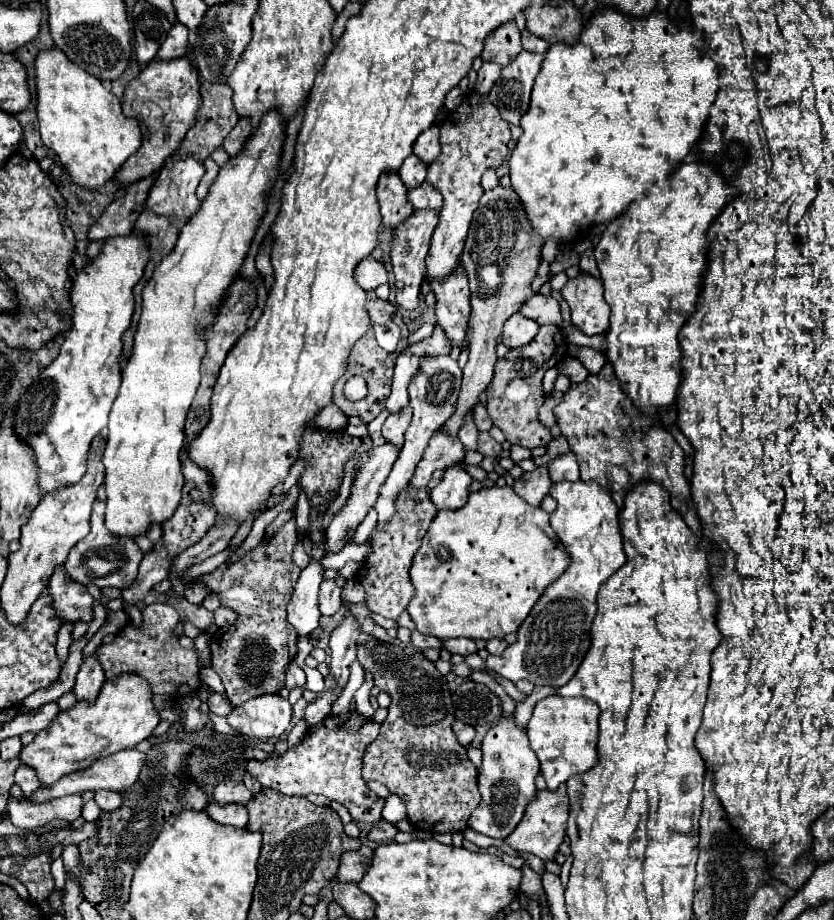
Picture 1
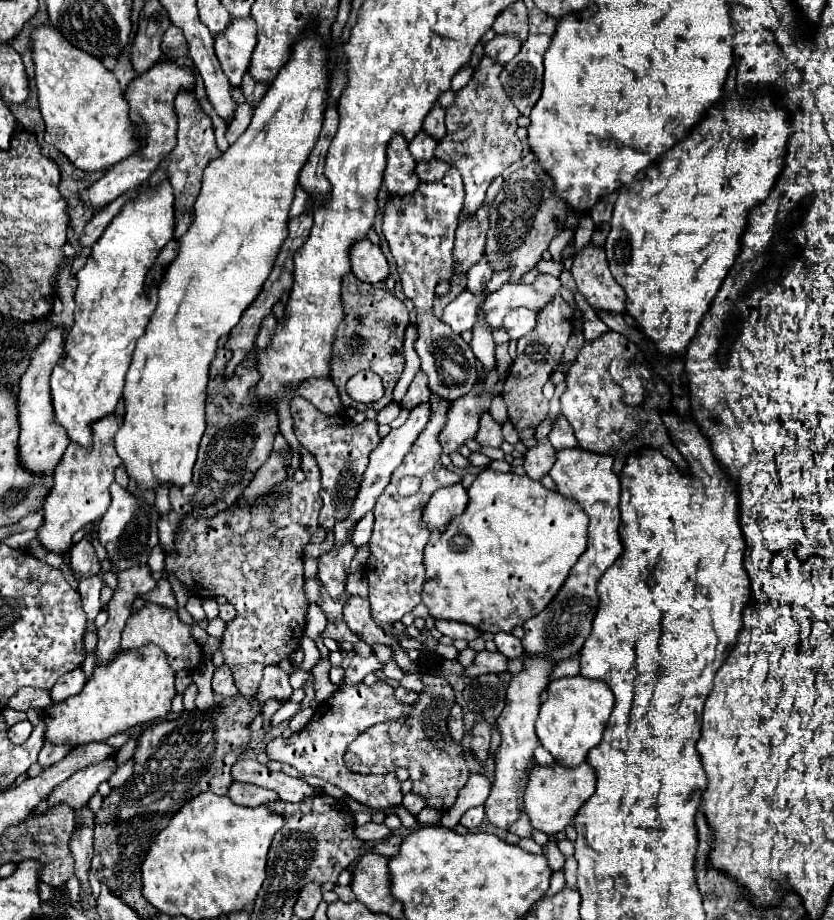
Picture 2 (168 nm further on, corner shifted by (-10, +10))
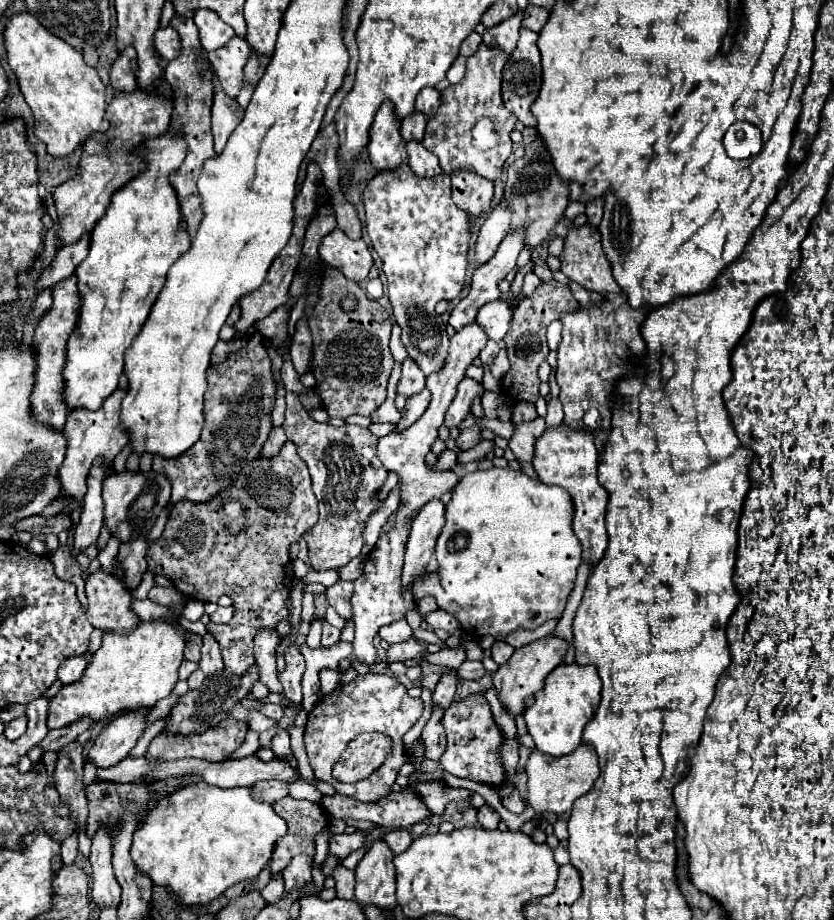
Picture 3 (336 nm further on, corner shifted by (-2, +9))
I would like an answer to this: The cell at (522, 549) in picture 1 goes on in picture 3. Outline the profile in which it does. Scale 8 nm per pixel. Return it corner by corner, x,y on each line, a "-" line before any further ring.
511,467
505,469
489,469
489,471
473,471
467,473
455,487
453,487
453,499
451,503
445,507
445,525
439,533
437,539
437,561
439,561
439,569
433,575
427,575
425,579
421,579
415,585
415,599
423,599
427,595
437,599
437,605
443,607
445,611
451,611
451,615
455,615
461,623
461,627
465,629
465,633
473,635
473,637
481,637
481,635
491,635
495,637
495,641
503,641
513,629
537,629
539,625
543,625
549,619
557,619
561,617
569,593
575,587
575,577
577,577
577,567
581,565
581,543
575,537
573,529
571,529
571,519
573,519
573,503
571,503
571,495
563,489
563,487
555,487
555,485
545,485
537,479
527,477
523,471
515,471

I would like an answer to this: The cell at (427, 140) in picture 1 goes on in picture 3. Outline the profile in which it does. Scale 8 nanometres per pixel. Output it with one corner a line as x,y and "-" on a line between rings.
425,87
417,95
415,109
421,113
427,113
427,115
435,115
435,111
439,109
439,97
441,97
441,93
435,87

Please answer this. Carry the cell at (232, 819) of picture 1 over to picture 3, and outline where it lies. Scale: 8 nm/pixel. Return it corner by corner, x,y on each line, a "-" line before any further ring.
263,781
263,783
253,785
251,791
257,799
267,801
267,803
275,803
289,793
289,787
287,787
287,781

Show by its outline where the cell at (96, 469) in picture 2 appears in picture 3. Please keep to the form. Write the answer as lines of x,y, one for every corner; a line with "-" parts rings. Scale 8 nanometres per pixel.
117,389
111,397
105,399
101,409
97,411
87,411
87,409
77,409
71,411
63,429
63,435
67,437
67,455
65,461
59,469
59,481
61,481
61,497
69,497
75,503
81,503
85,491
87,491
87,475
97,457
105,457
107,463
115,459
115,455
129,443
127,429
121,427
119,411
121,411
121,399
125,397
127,389

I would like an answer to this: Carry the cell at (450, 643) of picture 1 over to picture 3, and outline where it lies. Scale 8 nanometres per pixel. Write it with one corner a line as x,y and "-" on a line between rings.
435,609
435,611
427,613
427,615
425,615
425,621
427,621
427,625
429,625
431,629
445,629
445,631
449,631
451,635
461,635
461,633
463,633
461,627
459,627
459,621
457,621
451,613
447,613
447,611
443,611
443,609

